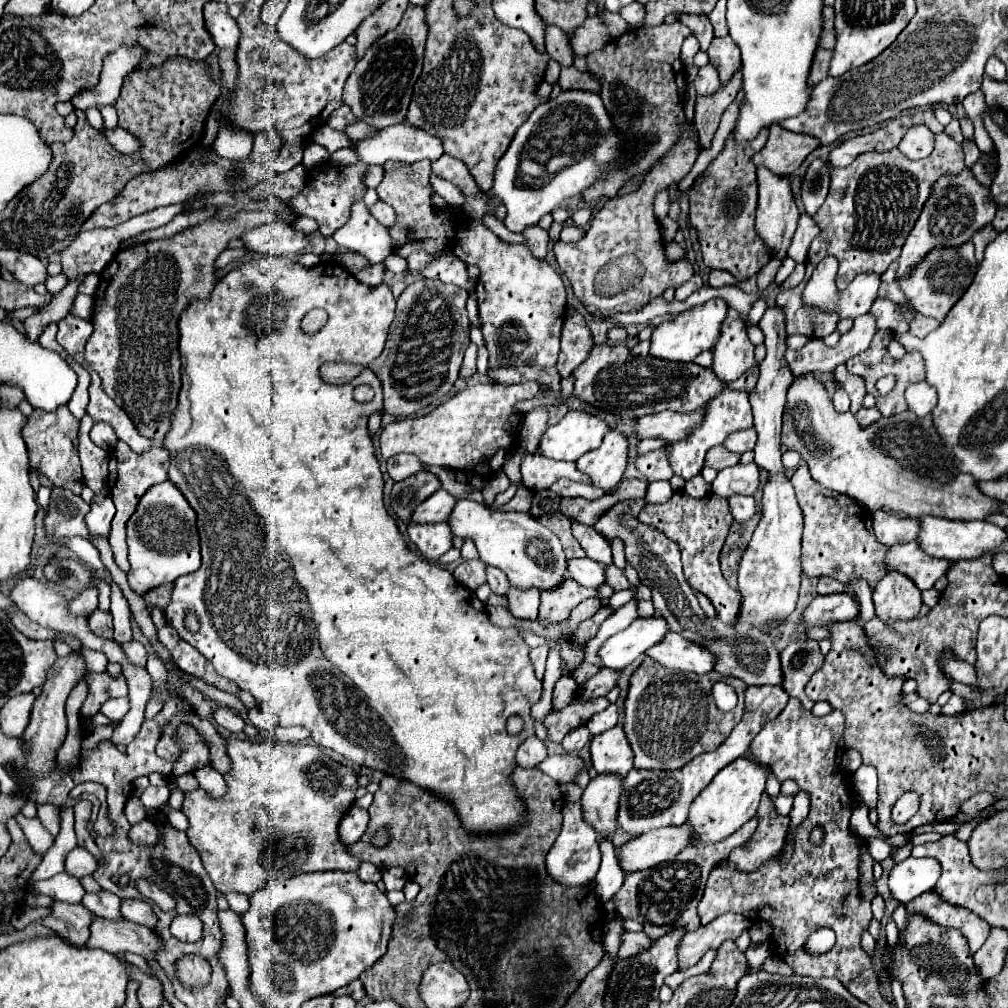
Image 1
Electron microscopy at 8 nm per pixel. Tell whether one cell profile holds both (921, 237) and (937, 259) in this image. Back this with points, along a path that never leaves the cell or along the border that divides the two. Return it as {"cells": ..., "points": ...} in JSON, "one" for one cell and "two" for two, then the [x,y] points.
{"cells":"two","points":[[897,281],[908,277],[911,271],[927,256],[927,253],[932,252],[933,249],[957,248],[971,241]]}

